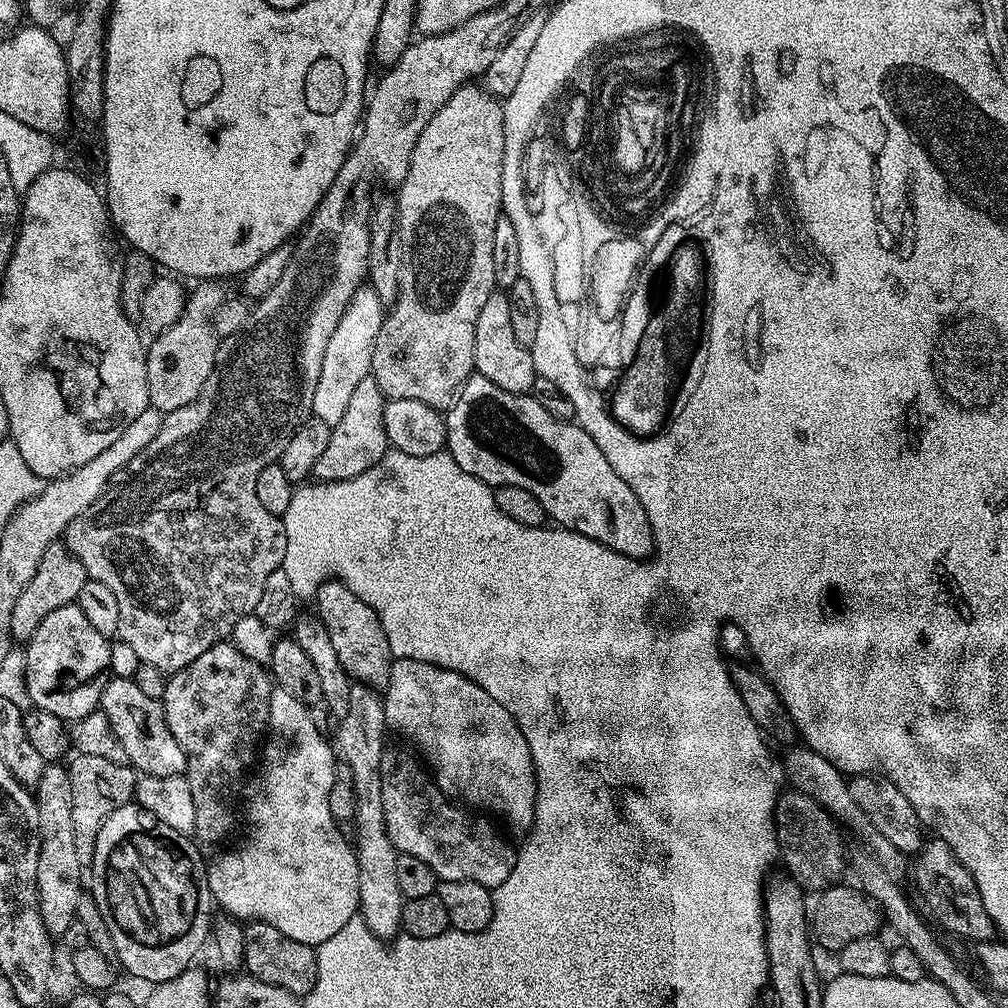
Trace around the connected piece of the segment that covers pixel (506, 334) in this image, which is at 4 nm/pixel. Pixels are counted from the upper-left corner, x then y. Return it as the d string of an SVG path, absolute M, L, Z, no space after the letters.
M503 291L492 292L478 314L478 330L474 330L474 362L475 375L490 378L494 386L502 386L502 390L510 390L510 394L531 393L537 377L534 358L525 344L514 338L510 302Z

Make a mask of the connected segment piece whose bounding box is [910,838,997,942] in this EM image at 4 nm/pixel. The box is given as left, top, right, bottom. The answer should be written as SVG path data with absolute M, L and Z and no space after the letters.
M932 838L925 843L919 852L915 853L914 863L911 865L912 880L916 883L916 892L922 903L928 907L928 912L948 932L956 936L965 936L971 942L988 942L997 935L996 923L986 914L986 906L982 906L982 894L978 894L978 886L958 862L954 850L946 846L946 842L939 838Z

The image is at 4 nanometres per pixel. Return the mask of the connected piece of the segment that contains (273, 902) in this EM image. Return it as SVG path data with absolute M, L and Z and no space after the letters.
M279 686L273 687L272 697L268 703L270 706L270 718L268 719L268 730L266 733L266 743L262 748L262 760L264 765L260 768L260 773L256 777L249 779L246 784L246 804L248 800L248 837L241 842L237 848L232 848L229 852L224 852L216 861L208 864L208 885L212 891L213 901L220 904L227 915L241 922L259 922L269 924L278 930L288 933L294 938L294 942L302 942L318 946L326 942L326 938L334 938L350 918L360 911L360 890L358 888L358 858L355 847L340 833L341 825L334 818L330 810L330 792L334 790L336 781L336 770L338 767L338 756L333 745L326 737L320 733L320 728L316 725L316 720L312 717L313 709L309 705L298 702L298 698L286 694L286 690Z

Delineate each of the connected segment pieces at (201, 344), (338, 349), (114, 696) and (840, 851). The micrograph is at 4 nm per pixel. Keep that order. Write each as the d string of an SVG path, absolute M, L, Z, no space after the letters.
M202 280L195 285L196 288L187 293L184 302L184 316L165 332L159 333L156 340L147 345L148 361L146 362L146 382L148 383L148 403L157 408L160 413L173 412L199 398L200 392L212 379L212 372L216 369L216 349L218 335L213 327L210 317L219 310L230 297L227 283L224 280Z
M362 286L358 289L354 298L346 306L334 334L330 334L330 343L326 346L326 354L322 358L322 374L314 390L312 407L312 416L315 419L331 426L339 422L342 414L346 414L346 406L358 382L369 379L374 346L384 325L385 315L386 305L380 301L378 294L371 286Z
M109 679L100 699L99 709L108 717L118 742L122 744L127 761L137 773L146 776L182 776L187 773L188 759L178 738L170 734L163 703L142 694L135 680Z
M795 790L783 791L775 806L776 840L780 844L780 860L785 864L787 875L806 892L816 894L839 883L845 875L848 850L844 848L841 831L833 817L815 799Z

